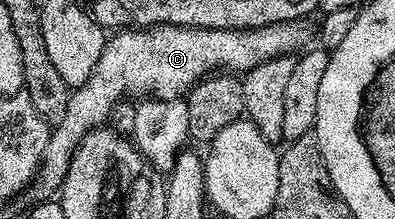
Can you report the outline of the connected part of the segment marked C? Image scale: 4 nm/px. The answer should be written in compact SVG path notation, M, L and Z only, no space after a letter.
M310 18L293 19L252 31L174 27L168 23L159 27L116 30L107 40L101 61L97 61L97 69L89 73L89 81L71 91L64 119L54 124L39 163L39 173L33 180L34 190L43 194L40 196L51 197L62 188L65 173L69 173L71 158L80 141L96 127L104 126L111 118L111 111L125 97L178 99L186 96L200 79L220 69L227 73L246 73L278 55L295 55L313 39L311 22Z

